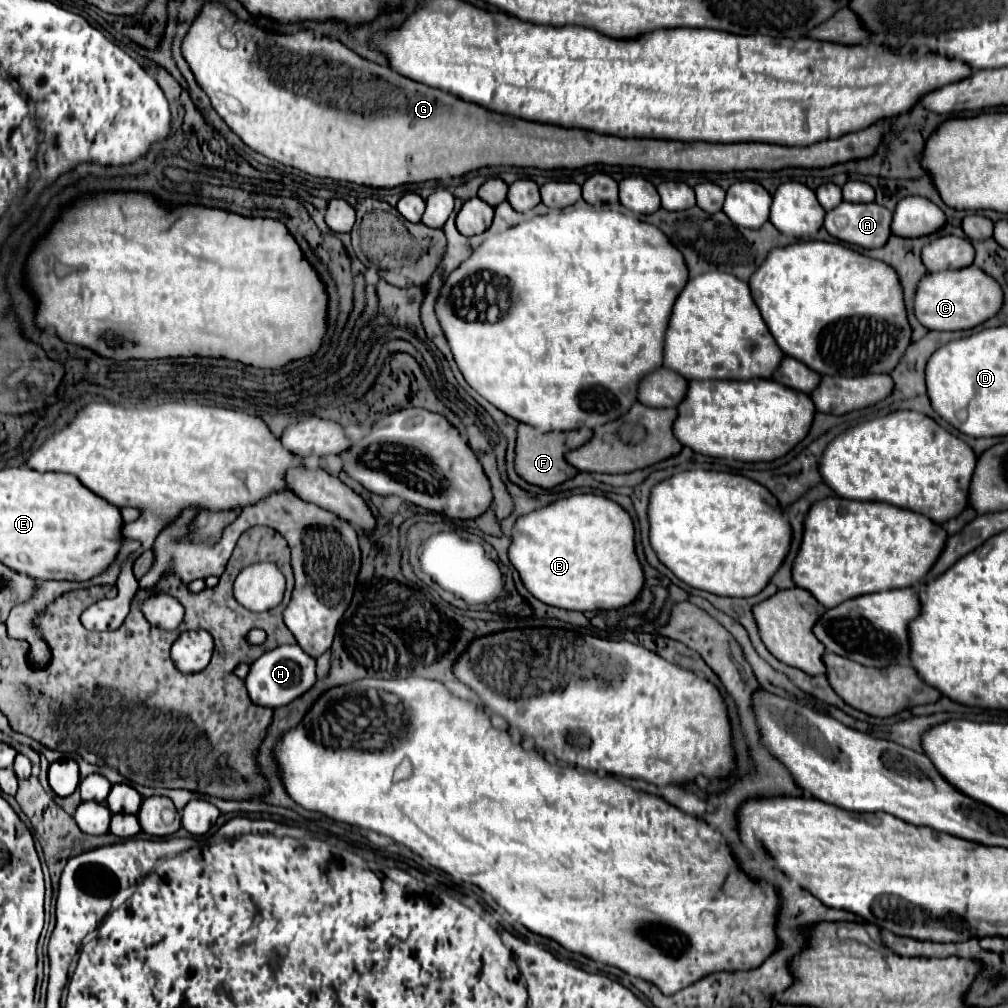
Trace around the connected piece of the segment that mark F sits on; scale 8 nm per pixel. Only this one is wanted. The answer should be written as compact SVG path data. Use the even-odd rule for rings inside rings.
M518 424L516 428L516 474L528 484L536 484L540 488L554 488L556 484L578 474L574 466L564 460L564 454L576 446L582 446L592 434L588 428L568 430L568 432L540 432L528 424Z

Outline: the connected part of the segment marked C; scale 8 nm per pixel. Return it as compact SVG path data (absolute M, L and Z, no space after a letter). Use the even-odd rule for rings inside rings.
M974 264L960 270L928 272L920 278L914 294L914 316L928 330L968 330L994 316L1000 306L1002 290L998 282Z

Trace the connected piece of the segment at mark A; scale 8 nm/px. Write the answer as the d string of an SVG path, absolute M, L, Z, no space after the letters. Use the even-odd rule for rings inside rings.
M840 202L838 208L826 212L824 228L840 242L862 248L880 248L890 236L890 220L892 212L874 202Z

